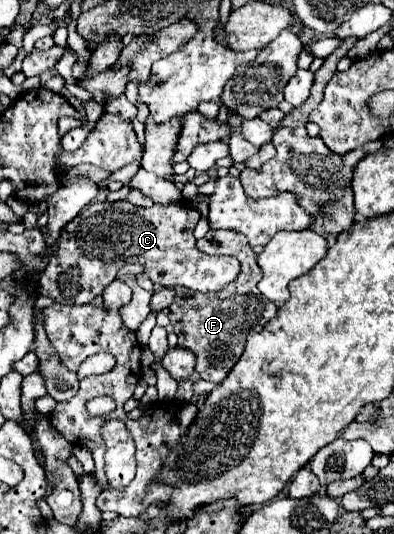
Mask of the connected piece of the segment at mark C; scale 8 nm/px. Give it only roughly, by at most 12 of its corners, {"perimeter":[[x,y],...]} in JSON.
{"perimeter":[[89,204],[61,232],[39,294],[89,304],[125,264],[217,292],[233,256],[195,248],[189,204]]}

